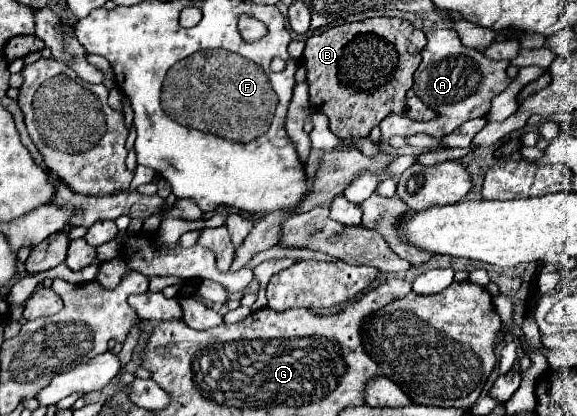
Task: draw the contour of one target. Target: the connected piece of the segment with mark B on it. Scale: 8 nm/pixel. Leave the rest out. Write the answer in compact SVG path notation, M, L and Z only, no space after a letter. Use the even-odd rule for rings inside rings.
M368 18L342 24L314 34L306 42L302 62L308 70L310 104L330 120L330 130L338 138L368 136L390 114L406 114L412 120L432 120L436 112L428 110L418 98L406 96L412 88L412 76L420 64L420 52L426 46L422 30L400 18ZM382 38L392 38L392 44Z

